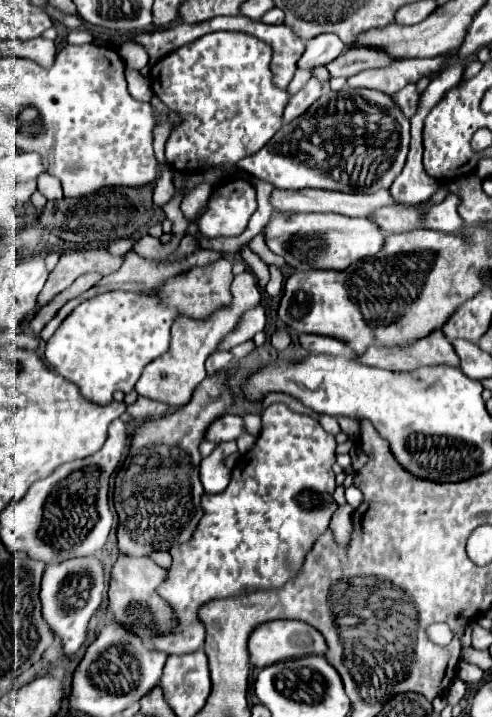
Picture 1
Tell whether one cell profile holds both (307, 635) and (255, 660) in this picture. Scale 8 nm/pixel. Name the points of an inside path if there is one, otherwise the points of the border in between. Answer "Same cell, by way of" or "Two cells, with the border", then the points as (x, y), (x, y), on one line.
Same cell, by way of (281, 650)

